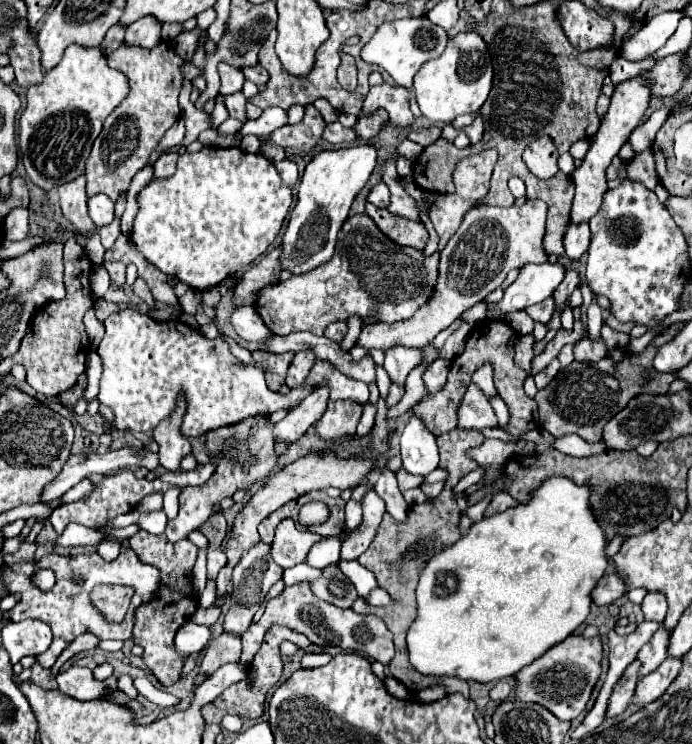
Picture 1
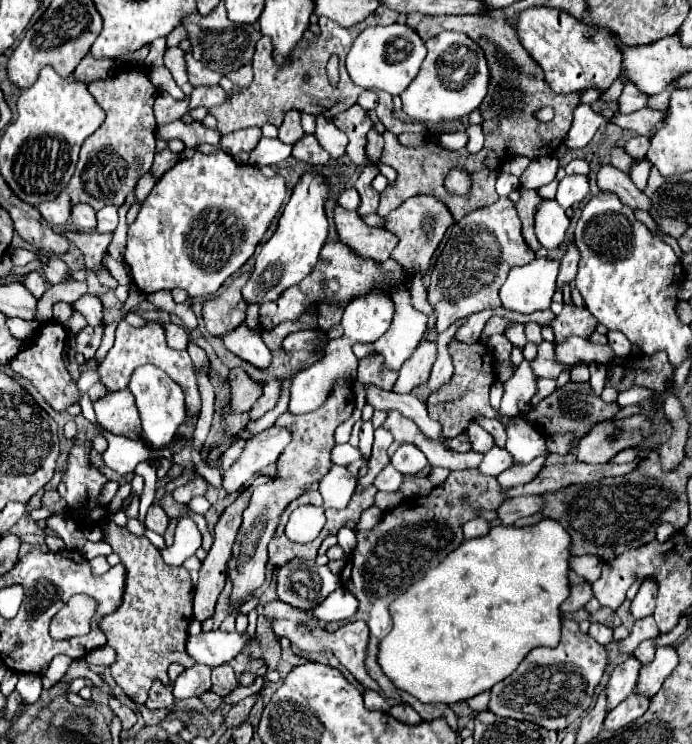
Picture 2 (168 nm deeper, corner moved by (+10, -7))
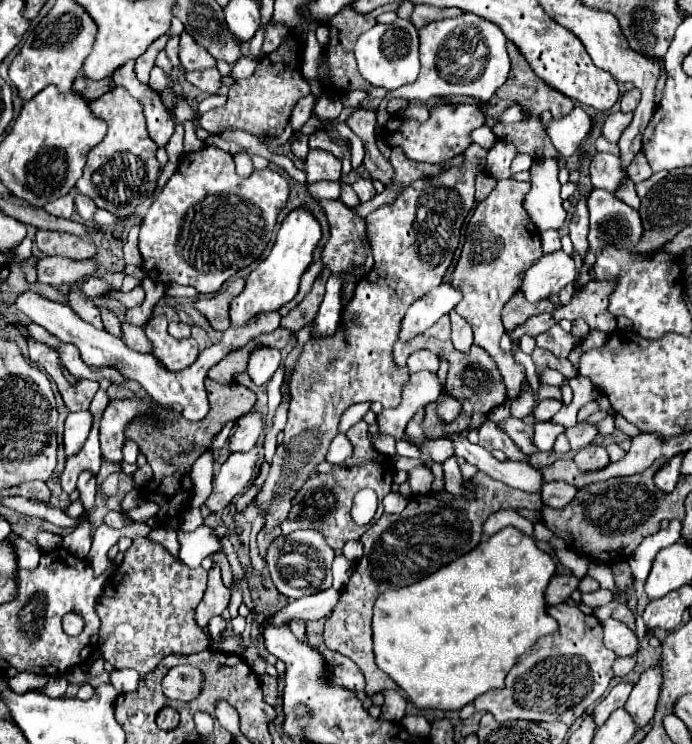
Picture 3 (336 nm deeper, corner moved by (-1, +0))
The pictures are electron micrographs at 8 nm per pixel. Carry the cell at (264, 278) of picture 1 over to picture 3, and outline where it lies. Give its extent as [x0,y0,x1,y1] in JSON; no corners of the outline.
[195,292,231,332]

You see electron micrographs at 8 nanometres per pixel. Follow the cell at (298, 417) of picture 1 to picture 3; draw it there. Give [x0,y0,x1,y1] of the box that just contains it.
[205,444,263,512]

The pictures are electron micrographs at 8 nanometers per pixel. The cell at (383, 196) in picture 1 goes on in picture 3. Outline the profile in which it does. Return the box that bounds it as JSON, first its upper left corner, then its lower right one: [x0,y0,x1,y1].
[309,182,341,200]

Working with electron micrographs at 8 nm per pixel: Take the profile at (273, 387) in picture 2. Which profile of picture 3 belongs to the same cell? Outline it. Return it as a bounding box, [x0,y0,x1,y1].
[231,412,263,452]

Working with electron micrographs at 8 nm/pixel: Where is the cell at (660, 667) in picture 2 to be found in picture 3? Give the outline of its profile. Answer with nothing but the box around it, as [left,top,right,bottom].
[625,664,663,728]

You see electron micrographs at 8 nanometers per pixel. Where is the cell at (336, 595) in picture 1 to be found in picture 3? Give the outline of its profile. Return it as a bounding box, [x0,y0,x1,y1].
[265,530,335,600]

